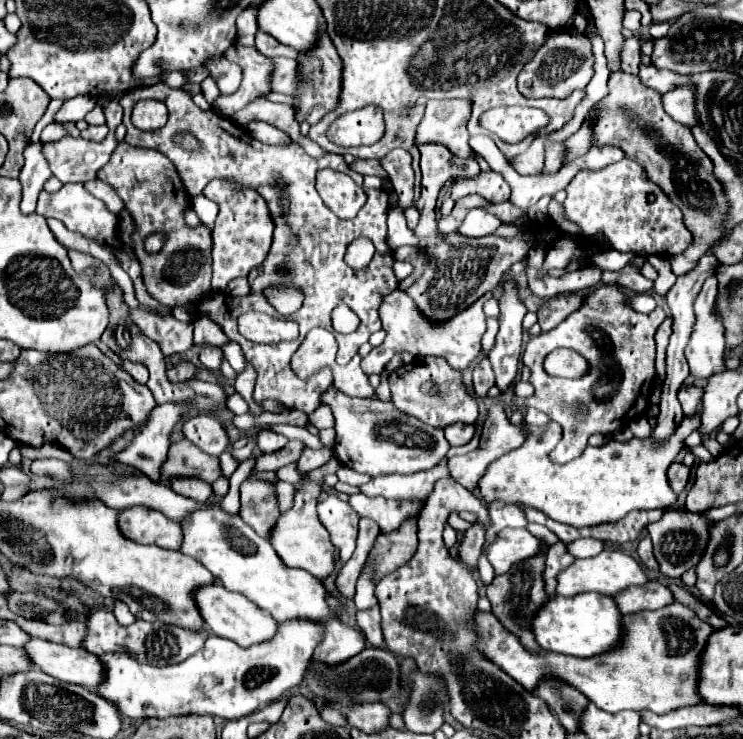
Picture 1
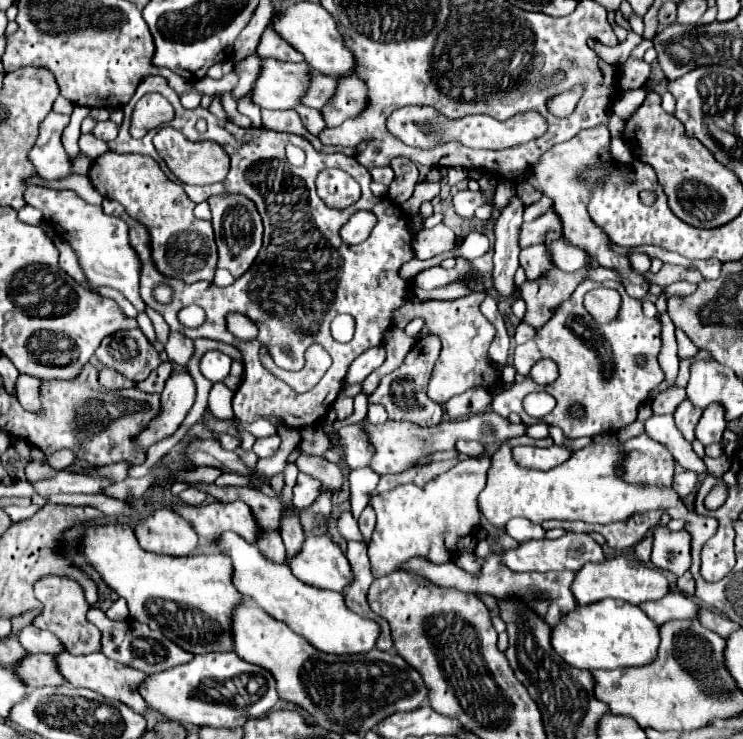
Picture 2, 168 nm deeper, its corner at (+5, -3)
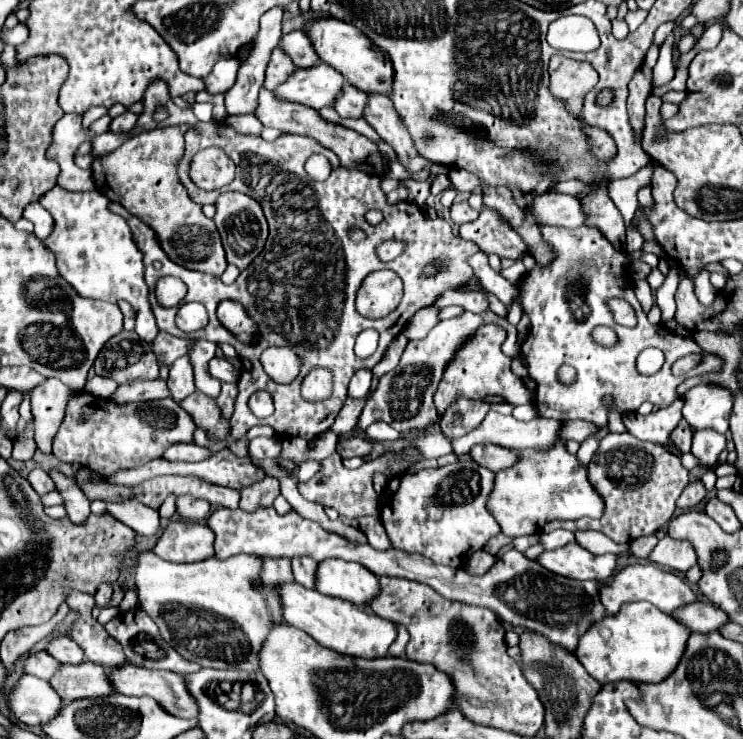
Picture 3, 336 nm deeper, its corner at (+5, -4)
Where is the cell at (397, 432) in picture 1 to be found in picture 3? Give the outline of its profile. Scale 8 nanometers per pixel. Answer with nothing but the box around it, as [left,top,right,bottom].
[449,411,561,457]

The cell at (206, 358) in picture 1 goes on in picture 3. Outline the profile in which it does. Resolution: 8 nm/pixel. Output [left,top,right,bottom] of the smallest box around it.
[209,357,239,381]

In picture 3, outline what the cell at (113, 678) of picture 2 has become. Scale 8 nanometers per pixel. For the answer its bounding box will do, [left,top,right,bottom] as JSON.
[111,663,197,719]

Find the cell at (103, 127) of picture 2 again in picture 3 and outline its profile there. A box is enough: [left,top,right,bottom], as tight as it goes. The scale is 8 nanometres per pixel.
[109,111,137,133]

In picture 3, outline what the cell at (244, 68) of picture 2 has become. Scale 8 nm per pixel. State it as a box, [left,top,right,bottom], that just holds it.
[263,47,297,91]

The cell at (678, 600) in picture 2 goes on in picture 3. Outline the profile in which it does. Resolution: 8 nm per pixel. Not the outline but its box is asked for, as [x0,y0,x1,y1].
[671,601,727,633]

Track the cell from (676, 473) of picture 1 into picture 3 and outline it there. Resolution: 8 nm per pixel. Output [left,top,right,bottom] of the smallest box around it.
[677,481,707,509]

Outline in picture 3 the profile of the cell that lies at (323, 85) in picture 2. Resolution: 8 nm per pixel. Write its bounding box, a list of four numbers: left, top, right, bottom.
[331,83,367,119]

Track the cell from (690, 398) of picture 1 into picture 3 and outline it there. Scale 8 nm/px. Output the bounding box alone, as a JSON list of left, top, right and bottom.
[671,419,693,453]

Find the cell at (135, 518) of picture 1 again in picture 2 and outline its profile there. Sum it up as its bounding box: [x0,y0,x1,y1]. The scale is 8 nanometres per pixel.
[135,508,197,556]

